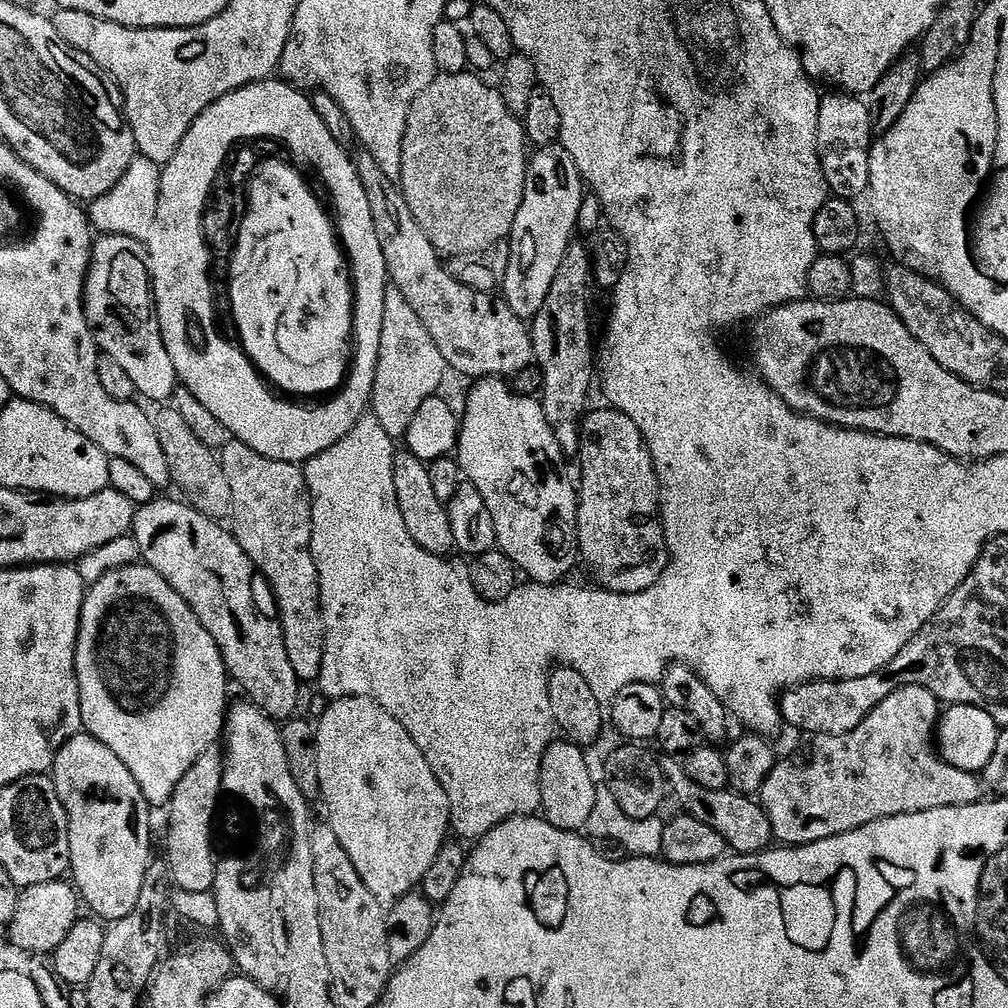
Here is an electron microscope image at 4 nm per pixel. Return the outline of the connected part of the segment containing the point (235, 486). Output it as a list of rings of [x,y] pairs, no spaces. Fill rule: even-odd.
[[[235,438],[229,441],[224,449],[219,449],[218,459],[226,474],[226,482],[230,482],[230,520],[231,523],[236,523],[235,538],[272,590],[275,603],[278,605],[278,619],[284,627],[284,641],[290,654],[290,662],[294,666],[294,674],[301,682],[319,681],[324,657],[324,614],[320,611],[320,583],[316,563],[312,557],[312,497],[308,495],[304,469],[298,464],[266,458]]]

